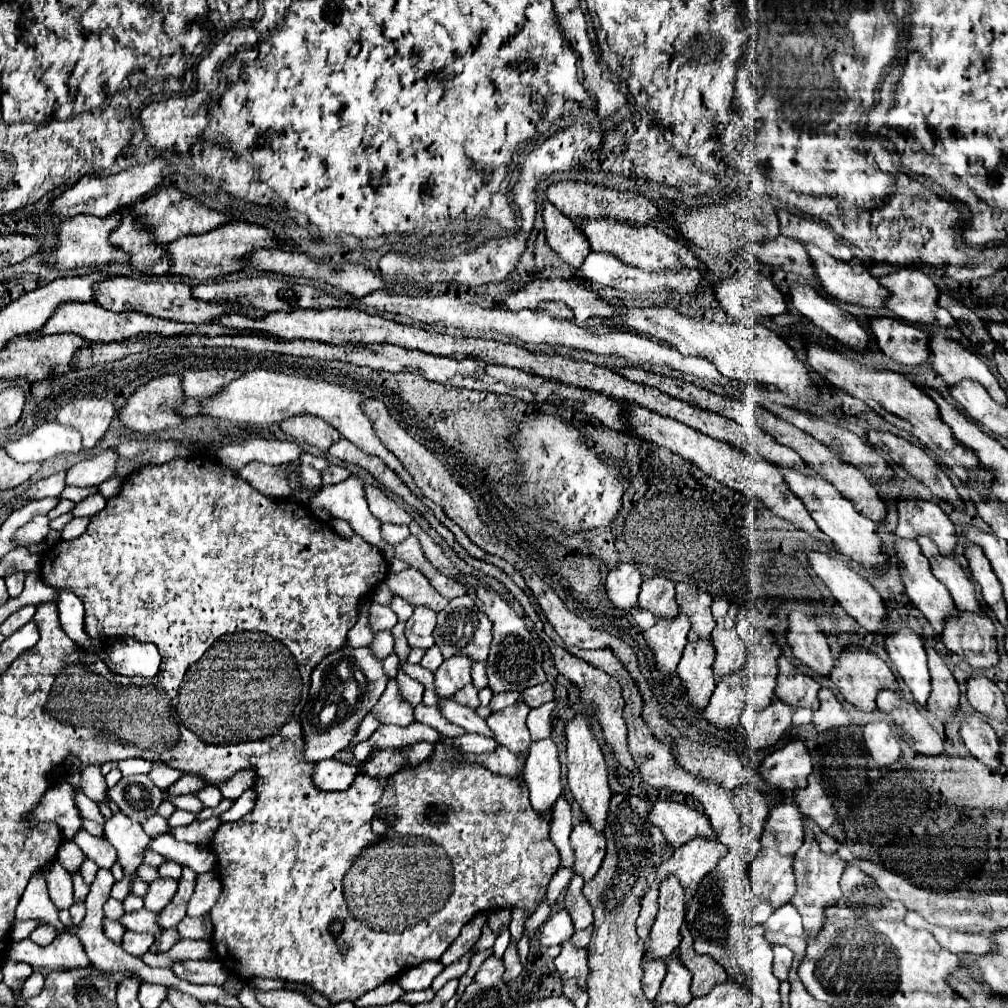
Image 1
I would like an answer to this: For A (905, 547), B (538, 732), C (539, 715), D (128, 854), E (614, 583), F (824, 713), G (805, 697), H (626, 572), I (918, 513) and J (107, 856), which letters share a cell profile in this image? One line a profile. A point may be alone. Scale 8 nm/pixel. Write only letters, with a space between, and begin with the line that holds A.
A
B C
D
E H
F
G
I
J

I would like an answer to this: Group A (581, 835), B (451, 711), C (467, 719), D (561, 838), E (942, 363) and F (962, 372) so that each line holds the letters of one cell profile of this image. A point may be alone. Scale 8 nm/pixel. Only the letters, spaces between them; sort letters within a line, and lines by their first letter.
A
B C
D
E F

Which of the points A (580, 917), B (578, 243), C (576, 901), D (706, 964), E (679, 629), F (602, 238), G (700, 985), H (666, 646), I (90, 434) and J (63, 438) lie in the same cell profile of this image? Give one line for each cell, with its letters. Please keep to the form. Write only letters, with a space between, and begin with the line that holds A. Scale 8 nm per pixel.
A C
B
D G
E H
F
I
J

